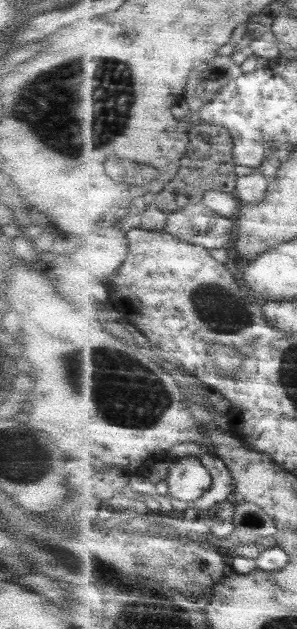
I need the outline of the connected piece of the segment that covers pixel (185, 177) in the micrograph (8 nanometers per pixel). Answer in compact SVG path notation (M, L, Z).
M199 122L189 130L189 144L186 154L181 158L181 169L166 186L156 190L152 202L164 213L183 209L186 205L200 203L204 200L205 192L217 190L234 193L237 185L233 159L234 142L228 129L215 124Z

